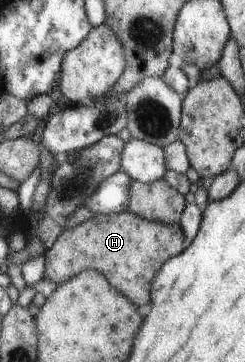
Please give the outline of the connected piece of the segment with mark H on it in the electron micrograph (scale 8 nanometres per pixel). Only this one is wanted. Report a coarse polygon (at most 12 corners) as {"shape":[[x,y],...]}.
{"shape":[[127,211],[65,229],[45,252],[56,284],[85,269],[135,306],[181,253],[179,224]]}

